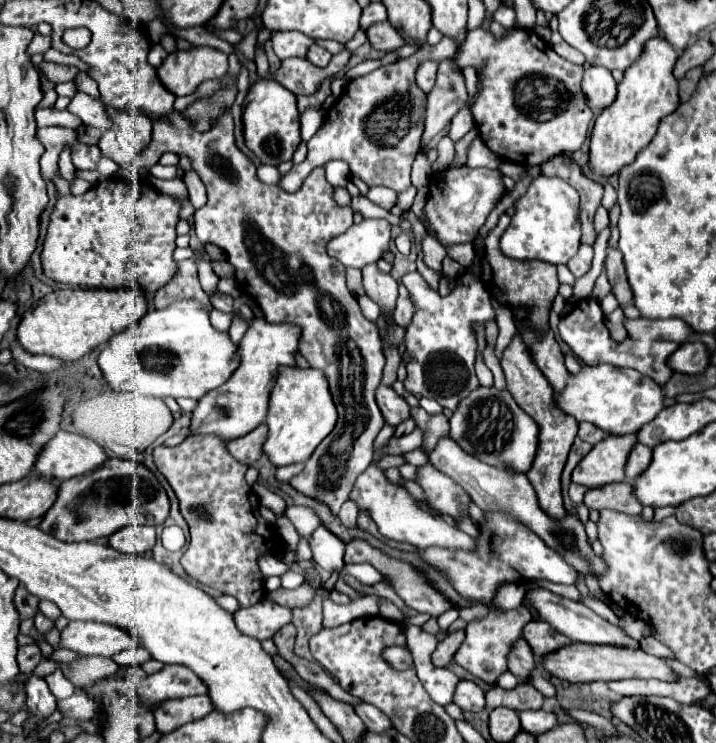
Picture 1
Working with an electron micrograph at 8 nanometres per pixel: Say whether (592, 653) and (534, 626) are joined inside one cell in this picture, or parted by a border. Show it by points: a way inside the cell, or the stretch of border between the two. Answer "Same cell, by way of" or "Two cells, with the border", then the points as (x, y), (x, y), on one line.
Two cells, with the border (539, 661), (542, 659), (544, 655), (549, 655), (549, 652), (557, 651), (559, 650), (559, 648), (564, 648), (565, 646), (572, 644), (572, 642)

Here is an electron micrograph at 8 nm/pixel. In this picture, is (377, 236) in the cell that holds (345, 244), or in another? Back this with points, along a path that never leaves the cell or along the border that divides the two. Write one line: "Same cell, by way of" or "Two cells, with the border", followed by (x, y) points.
Same cell, by way of (370, 240)

